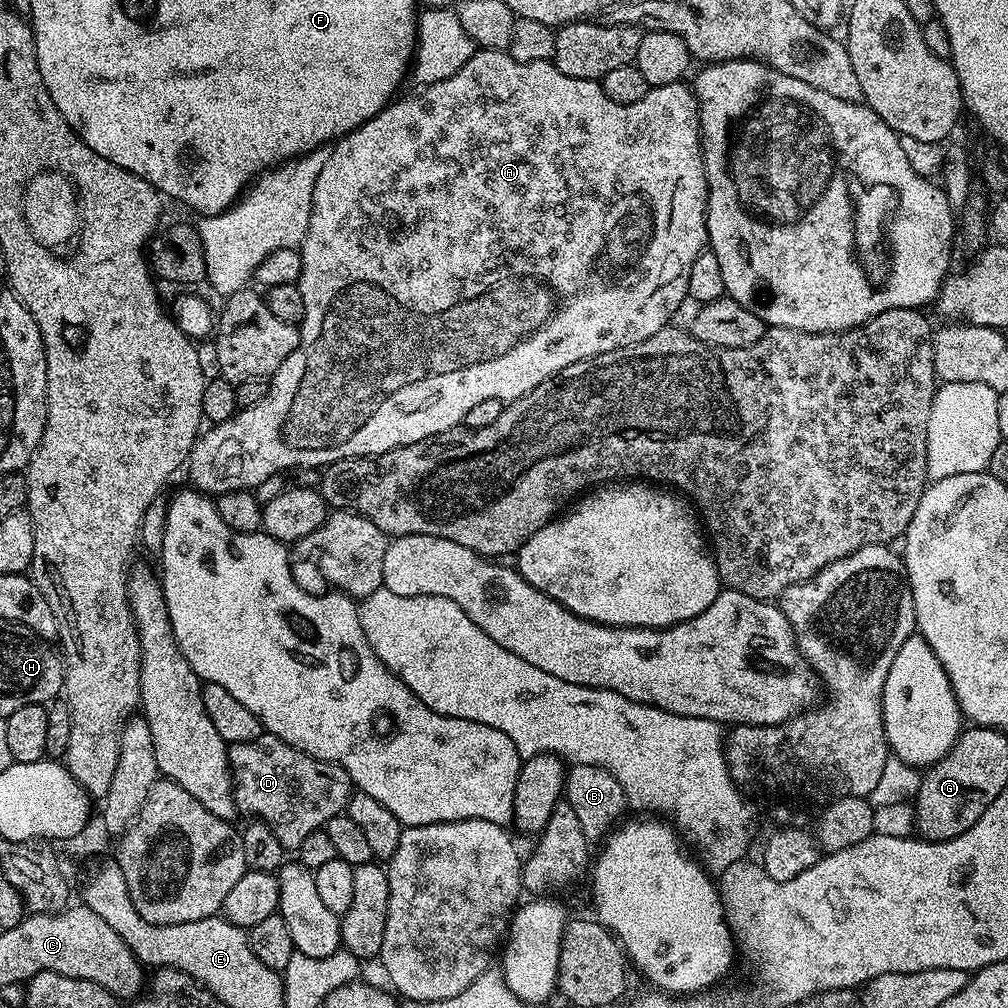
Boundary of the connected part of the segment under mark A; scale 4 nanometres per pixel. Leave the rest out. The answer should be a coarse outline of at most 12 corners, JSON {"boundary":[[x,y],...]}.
{"boundary":[[481,48],[339,137],[205,494],[669,327],[687,83]]}

